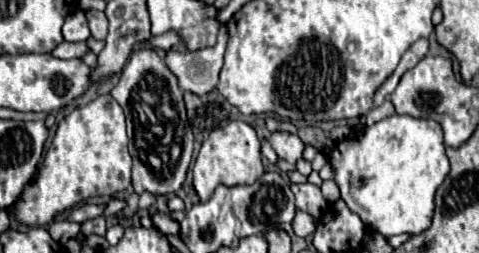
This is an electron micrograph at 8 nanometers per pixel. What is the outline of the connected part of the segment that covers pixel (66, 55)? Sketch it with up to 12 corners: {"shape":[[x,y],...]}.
{"shape":[[61,42],[49,54],[61,60],[87,52],[85,42]]}

